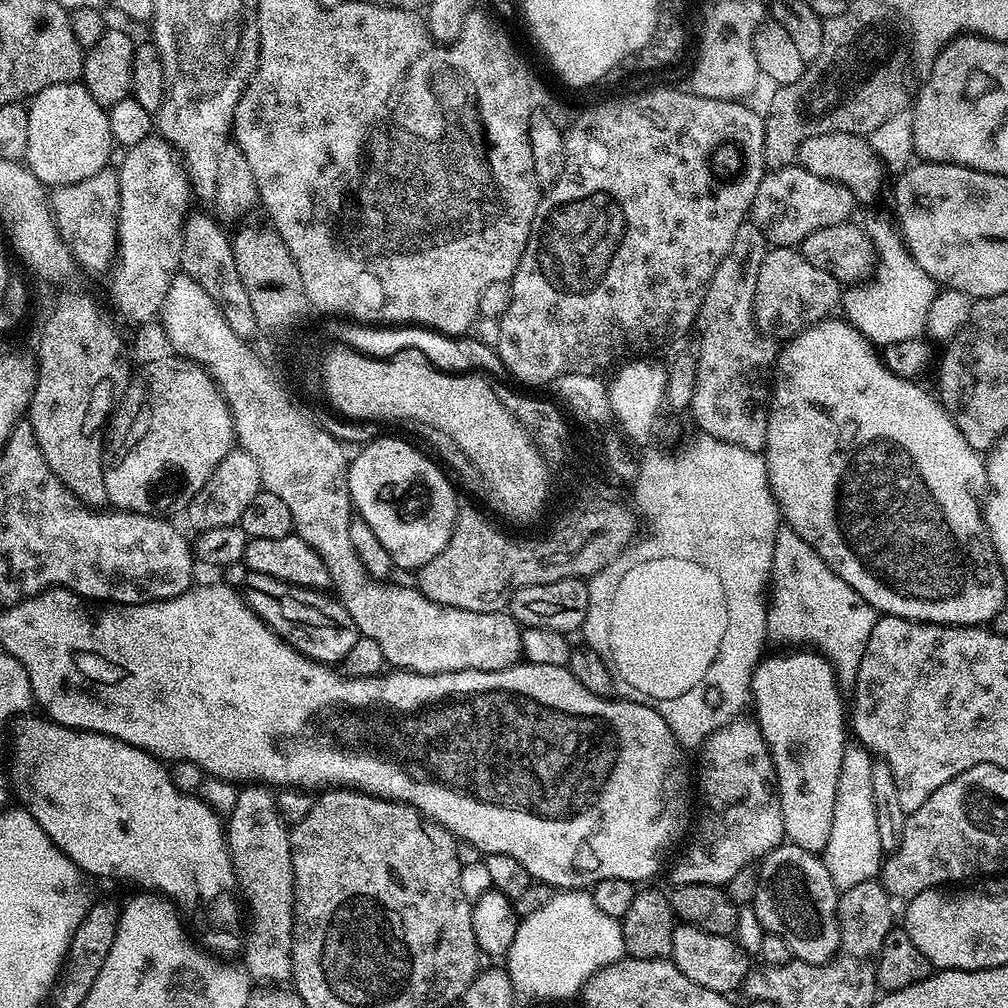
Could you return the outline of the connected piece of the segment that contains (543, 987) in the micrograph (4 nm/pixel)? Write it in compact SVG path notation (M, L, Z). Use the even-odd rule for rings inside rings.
M560 890L542 910L534 910L534 914L517 923L514 942L506 957L506 971L517 993L541 996L544 1000L568 1000L600 968L625 956L620 921L598 910L591 891Z

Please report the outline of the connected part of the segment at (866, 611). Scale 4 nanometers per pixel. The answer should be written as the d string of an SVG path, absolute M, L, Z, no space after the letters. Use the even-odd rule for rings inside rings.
M782 526L774 538L772 579L768 606L768 636L789 640L792 646L811 646L826 657L841 685L856 683L862 650L878 618L875 608L825 562L794 529ZM808 643L808 644L804 644Z

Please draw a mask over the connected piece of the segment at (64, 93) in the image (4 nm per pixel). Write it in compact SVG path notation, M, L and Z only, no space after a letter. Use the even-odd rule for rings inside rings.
M83 83L50 86L31 97L27 109L28 145L24 160L41 184L61 188L109 167L108 155L114 151L114 145L108 114L101 104L94 102Z

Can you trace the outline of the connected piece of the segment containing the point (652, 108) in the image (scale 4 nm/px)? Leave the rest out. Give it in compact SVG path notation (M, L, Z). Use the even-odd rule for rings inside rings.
M652 88L649 92L640 92L637 96L628 96L621 104L600 104L597 108L592 108L589 112L584 112L580 117L573 119L564 132L564 145L566 146L566 162L562 166L562 174L553 184L547 185L546 191L541 195L538 202L538 210L534 214L534 222L530 230L530 238L526 242L526 250L518 262L518 270L510 281L510 306L506 306L506 314L500 316L500 329L498 330L498 342L496 343L496 353L500 356L501 362L505 364L505 370L509 377L521 380L524 384L548 384L551 385L560 376L566 374L584 374L594 376L603 373L603 368L611 369L621 362L627 362L633 358L644 358L655 348L660 348L663 344L668 344L671 340L676 340L679 336L684 336L689 331L693 331L696 315L700 312L700 307L704 301L704 292L708 284L714 278L714 270L726 258L730 246L734 242L734 234L738 234L738 226L742 226L749 219L752 203L755 194L758 193L759 184L762 182L766 169L764 166L764 126L765 117L760 116L752 108L747 108L747 103L734 100L715 100L714 98L702 98L695 96L691 90L680 88ZM736 124L740 124L740 148L736 148ZM708 156L716 156L716 180L712 180L712 172L708 172Z

